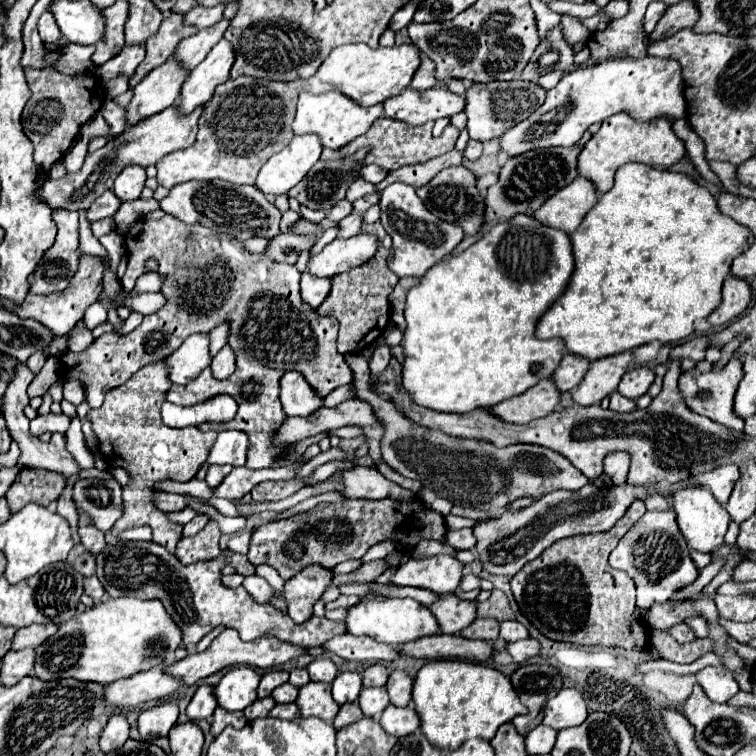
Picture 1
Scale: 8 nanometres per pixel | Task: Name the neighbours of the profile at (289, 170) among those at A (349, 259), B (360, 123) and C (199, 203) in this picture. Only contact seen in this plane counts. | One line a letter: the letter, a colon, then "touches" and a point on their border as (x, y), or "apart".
A: apart
B: touches (316, 138)
C: touches (261, 192)

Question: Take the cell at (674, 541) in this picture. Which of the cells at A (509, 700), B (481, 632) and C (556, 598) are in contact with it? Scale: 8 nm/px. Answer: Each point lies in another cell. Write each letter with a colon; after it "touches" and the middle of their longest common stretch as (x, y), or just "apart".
A: apart
B: apart
C: touches (623, 570)

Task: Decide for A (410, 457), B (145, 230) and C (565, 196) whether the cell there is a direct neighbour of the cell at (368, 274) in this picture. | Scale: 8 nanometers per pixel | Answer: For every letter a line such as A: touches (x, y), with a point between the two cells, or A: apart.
A: touches (352, 352)
B: touches (338, 329)
C: apart

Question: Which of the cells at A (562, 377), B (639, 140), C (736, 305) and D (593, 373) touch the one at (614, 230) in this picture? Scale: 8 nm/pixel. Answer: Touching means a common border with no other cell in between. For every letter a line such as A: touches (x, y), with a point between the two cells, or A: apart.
A: touches (578, 356)
B: touches (628, 163)
C: touches (720, 297)
D: touches (611, 355)

